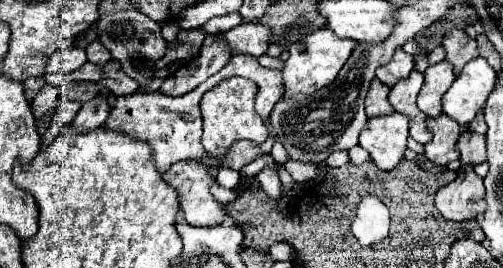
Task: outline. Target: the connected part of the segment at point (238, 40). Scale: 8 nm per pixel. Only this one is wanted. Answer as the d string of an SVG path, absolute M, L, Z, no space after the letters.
M240 24L224 34L234 54L262 56L270 46L270 28L262 24Z

